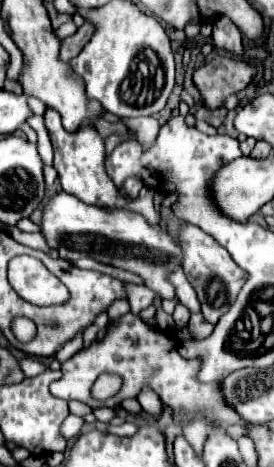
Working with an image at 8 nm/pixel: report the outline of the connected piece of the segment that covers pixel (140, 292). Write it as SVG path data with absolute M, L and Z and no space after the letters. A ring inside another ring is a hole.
M124 282L124 292L126 292L126 298L128 298L134 314L138 314L148 304L152 304L152 298L156 296L156 292L152 292L150 288L136 286L136 284L130 284L130 282Z

